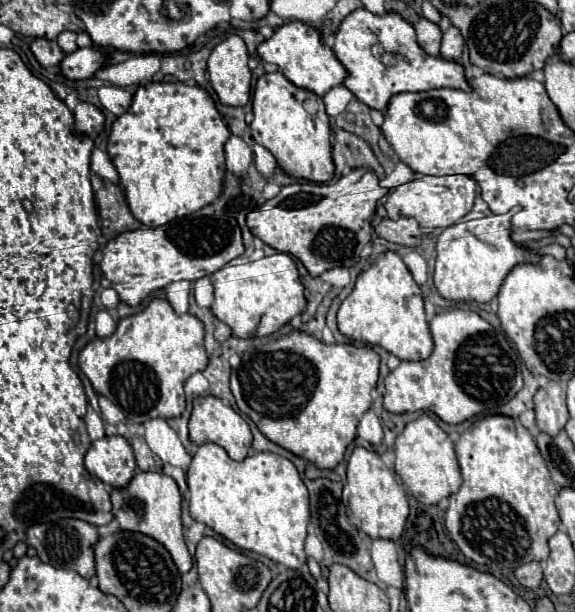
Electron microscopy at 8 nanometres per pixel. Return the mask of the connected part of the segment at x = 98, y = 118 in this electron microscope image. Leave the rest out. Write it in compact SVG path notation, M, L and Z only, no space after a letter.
M79 102L73 114L75 114L75 130L77 132L87 134L89 138L97 138L97 134L103 130L105 116L93 104Z

